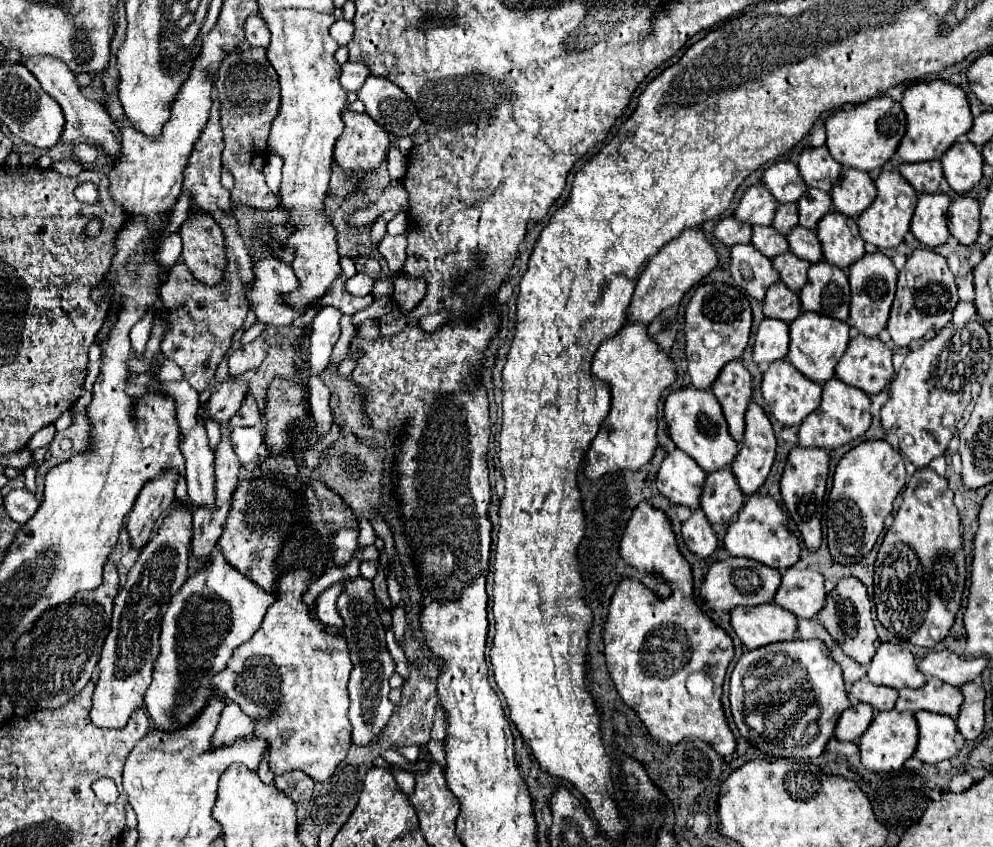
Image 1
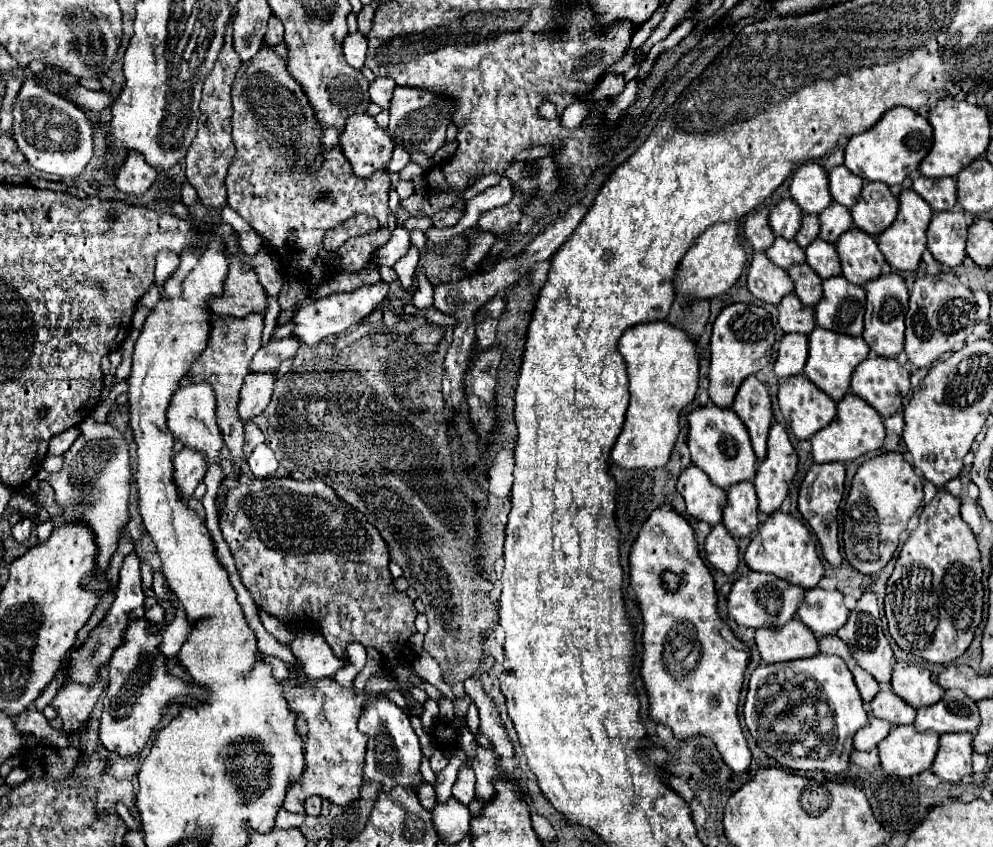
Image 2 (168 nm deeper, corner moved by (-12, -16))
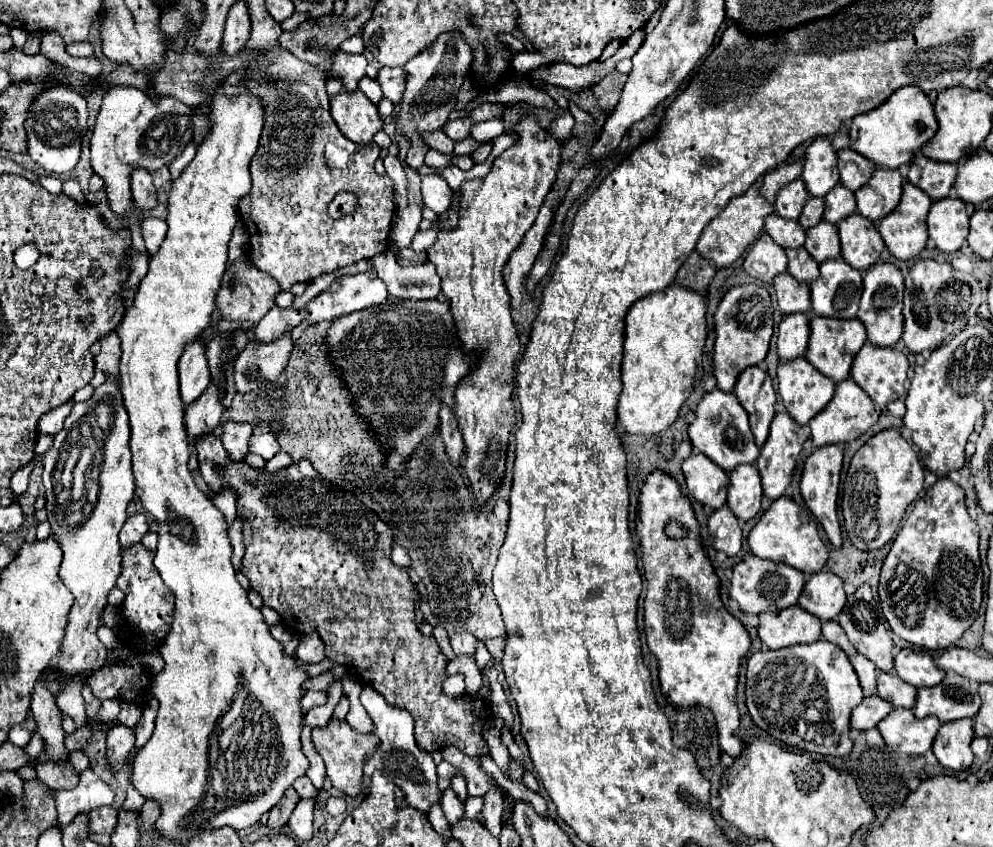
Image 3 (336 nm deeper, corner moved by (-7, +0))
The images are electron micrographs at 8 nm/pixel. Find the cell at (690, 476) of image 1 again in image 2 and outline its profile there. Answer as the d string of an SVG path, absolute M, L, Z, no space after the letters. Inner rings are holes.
M690 464L676 482L678 494L686 502L686 510L696 520L704 520L710 526L722 520L722 508L726 504L726 492L710 482L708 476L694 464Z

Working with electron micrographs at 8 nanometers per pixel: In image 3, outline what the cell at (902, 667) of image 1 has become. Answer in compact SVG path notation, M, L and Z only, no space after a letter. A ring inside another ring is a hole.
M901 650L895 656L895 672L901 680L913 684L915 688L929 688L933 684L939 684L945 676L945 672L935 666L929 654L917 654L907 650Z

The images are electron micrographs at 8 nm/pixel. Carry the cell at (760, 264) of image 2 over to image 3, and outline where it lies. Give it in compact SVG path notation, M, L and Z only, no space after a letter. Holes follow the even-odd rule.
M763 232L757 242L753 244L753 248L749 250L743 268L749 276L761 280L761 282L771 282L777 274L787 272L787 258L785 258L785 250L775 244L767 232Z

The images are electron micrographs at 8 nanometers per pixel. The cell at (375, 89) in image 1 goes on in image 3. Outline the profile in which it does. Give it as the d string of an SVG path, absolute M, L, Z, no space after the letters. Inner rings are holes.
M443 32L429 48L425 48L419 56L411 58L405 64L405 68L409 72L409 78L407 78L407 90L401 102L401 114L397 122L401 124L401 128L411 140L411 150L407 152L405 162L411 168L421 168L429 146L421 140L419 132L439 130L449 120L449 112L457 102L457 92L461 88L461 82L467 78L471 68L471 46L463 40L461 32Z

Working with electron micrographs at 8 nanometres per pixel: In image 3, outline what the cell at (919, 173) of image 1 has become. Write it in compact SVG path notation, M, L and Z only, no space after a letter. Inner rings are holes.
M917 154L913 158L909 170L909 182L921 188L925 194L929 194L929 198L933 200L949 196L955 176L957 176L957 164L935 162L931 158L925 158L923 154Z

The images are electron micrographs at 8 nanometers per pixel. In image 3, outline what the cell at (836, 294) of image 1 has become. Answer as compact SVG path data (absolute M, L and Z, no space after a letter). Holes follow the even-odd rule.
M843 258L821 264L821 274L811 282L811 304L817 316L855 318L859 310L863 278Z

